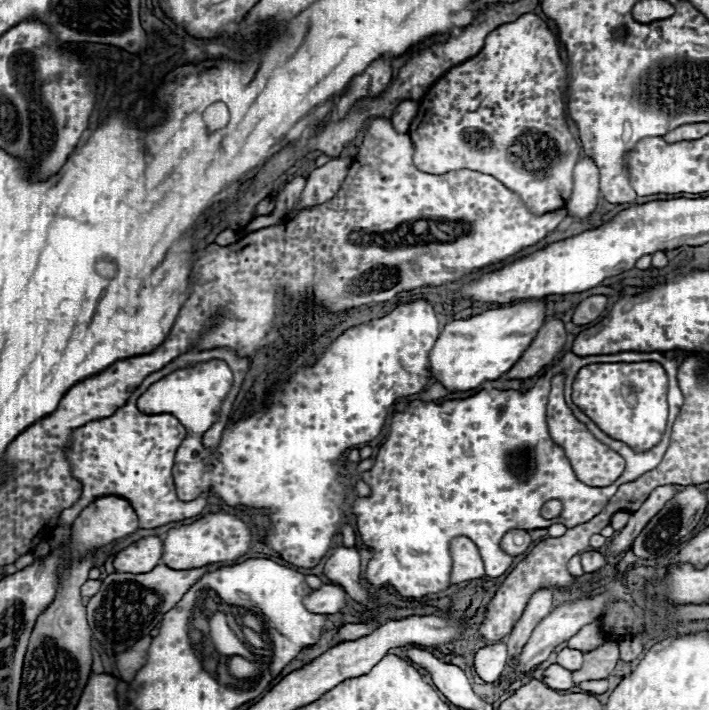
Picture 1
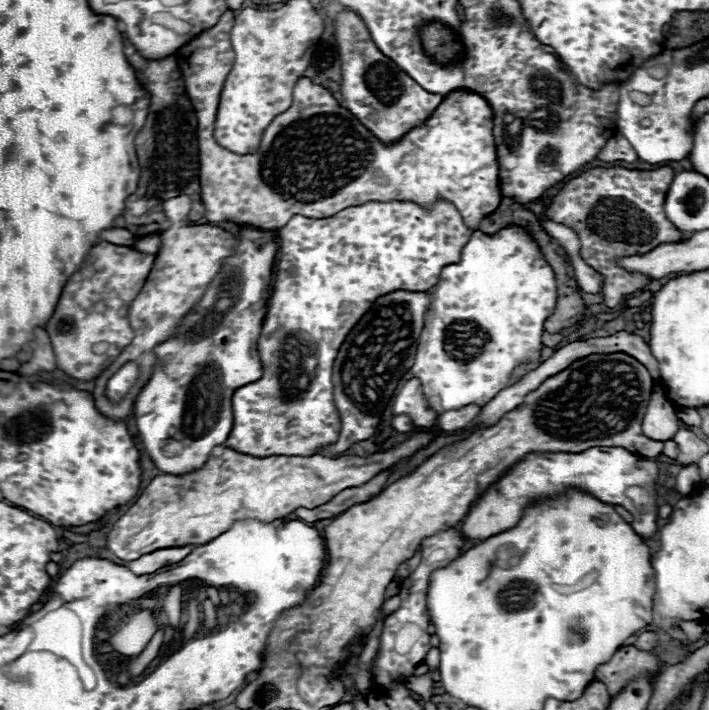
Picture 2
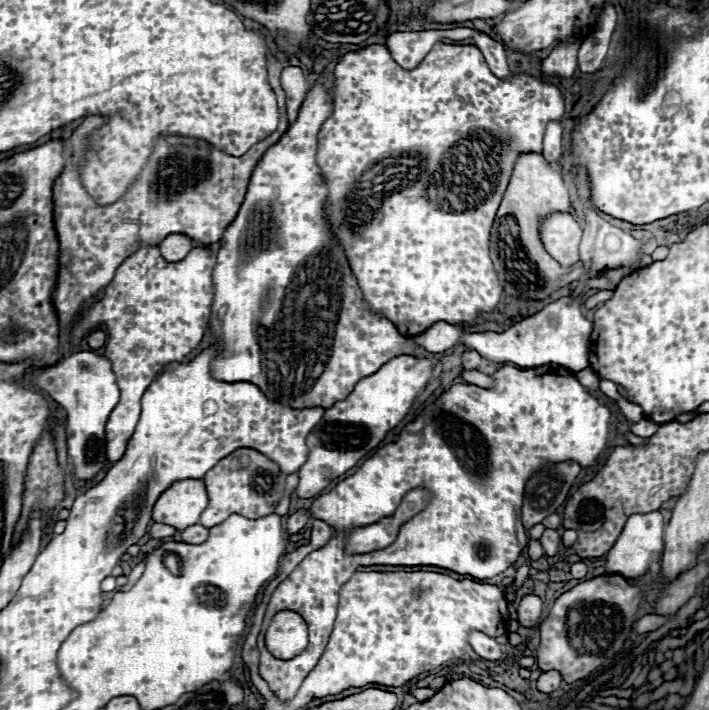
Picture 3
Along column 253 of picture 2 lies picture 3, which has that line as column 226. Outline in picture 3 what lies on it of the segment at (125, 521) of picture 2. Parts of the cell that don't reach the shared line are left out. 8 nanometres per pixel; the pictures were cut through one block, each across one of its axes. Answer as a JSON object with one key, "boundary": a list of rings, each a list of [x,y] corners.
{"boundary":[[[238,448],[236,452],[228,454],[220,460],[212,470],[204,476],[206,492],[208,492],[208,508],[200,516],[200,524],[204,528],[212,528],[222,524],[230,514],[240,514],[246,518],[262,518],[274,512],[276,504],[284,496],[286,474],[280,472],[278,464],[258,450],[252,448]]]}

